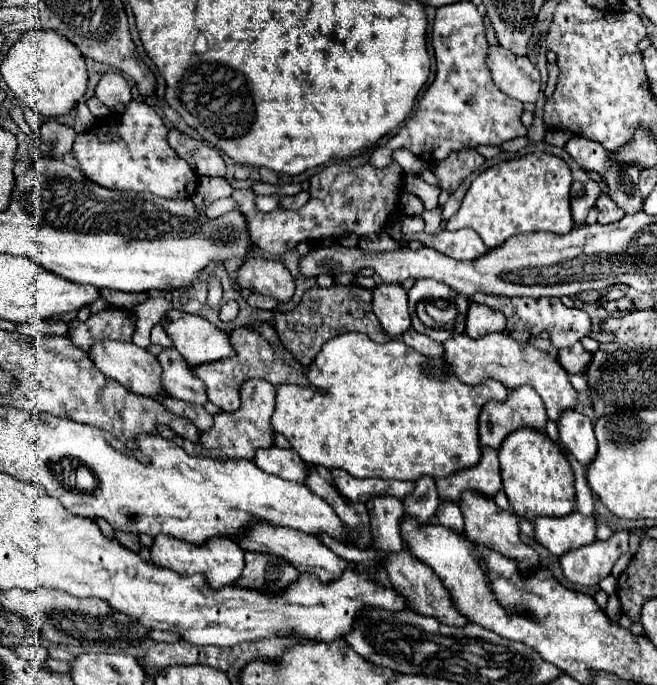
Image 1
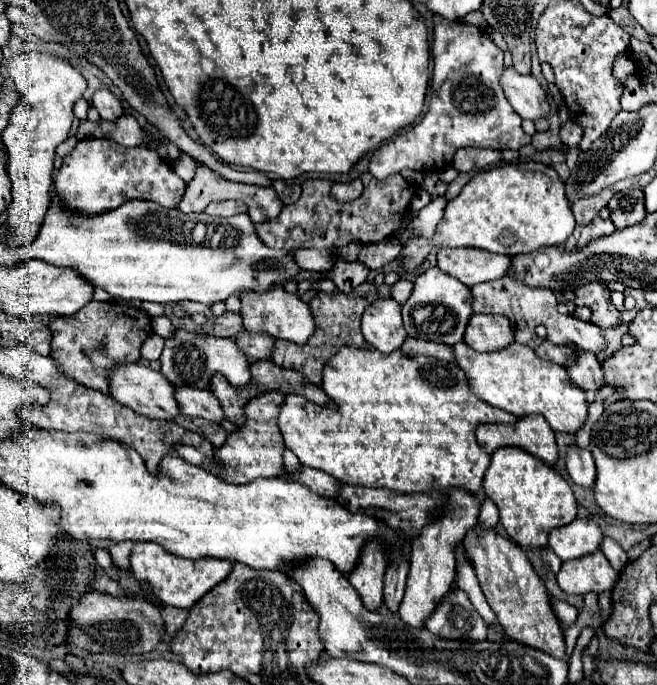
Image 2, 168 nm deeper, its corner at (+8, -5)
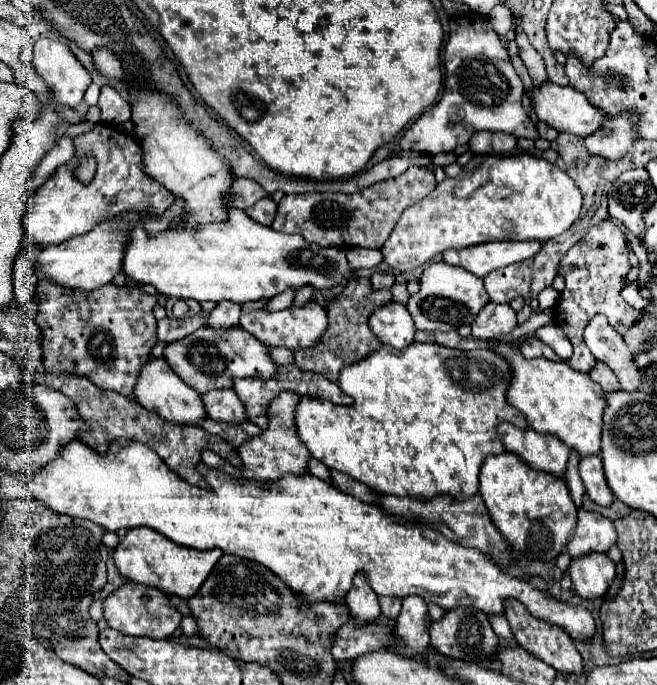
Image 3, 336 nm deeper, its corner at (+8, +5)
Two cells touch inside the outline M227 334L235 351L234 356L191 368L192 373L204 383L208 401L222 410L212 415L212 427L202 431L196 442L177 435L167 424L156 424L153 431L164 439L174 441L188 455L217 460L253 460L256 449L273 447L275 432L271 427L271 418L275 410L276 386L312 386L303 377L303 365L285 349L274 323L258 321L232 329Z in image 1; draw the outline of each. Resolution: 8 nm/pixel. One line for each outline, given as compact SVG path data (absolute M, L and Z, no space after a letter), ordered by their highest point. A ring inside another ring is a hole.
M258 321L232 329L227 334L230 345L235 351L234 356L203 365L194 365L191 368L192 373L204 383L208 401L214 403L220 410L233 412L239 409L239 387L248 379L265 379L274 386L291 384L312 387L311 383L303 377L303 365L282 344L274 323Z
M248 379L239 387L239 409L233 412L220 411L212 415L213 425L207 431L202 431L198 441L184 439L167 424L156 424L153 431L164 439L174 441L188 455L204 456L214 459L253 460L256 449L273 447L275 432L271 427L271 418L275 410L276 386L265 379Z

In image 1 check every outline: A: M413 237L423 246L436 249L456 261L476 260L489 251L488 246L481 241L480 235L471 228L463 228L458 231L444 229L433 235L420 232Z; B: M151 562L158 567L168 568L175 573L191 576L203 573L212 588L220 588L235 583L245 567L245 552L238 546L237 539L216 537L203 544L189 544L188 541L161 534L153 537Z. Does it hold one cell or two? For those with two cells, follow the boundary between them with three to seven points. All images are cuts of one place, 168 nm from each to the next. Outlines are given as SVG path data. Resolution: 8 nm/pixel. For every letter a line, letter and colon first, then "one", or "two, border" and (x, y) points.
A: one
B: one

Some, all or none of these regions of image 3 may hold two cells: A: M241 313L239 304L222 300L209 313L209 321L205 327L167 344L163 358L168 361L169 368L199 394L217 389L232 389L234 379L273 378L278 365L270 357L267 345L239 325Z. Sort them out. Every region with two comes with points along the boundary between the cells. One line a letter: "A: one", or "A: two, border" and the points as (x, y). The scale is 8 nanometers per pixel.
A: two, border (238, 325), (216, 328), (206, 326)

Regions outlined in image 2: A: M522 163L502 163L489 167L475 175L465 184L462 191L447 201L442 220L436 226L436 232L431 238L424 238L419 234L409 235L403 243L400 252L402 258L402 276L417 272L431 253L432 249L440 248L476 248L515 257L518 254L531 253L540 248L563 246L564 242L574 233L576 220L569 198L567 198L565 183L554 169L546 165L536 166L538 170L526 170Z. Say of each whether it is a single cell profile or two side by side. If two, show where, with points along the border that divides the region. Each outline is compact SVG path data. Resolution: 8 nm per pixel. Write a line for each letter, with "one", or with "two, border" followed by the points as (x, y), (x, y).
A: one

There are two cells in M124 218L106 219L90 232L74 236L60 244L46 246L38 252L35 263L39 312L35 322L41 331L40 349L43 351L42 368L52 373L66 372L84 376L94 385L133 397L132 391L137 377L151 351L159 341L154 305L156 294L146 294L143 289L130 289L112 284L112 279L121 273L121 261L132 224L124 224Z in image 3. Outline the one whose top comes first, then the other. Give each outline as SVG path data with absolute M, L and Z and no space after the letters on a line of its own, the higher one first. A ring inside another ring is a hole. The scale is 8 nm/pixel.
M124 218L106 219L90 232L74 236L60 244L46 246L38 252L35 263L36 275L55 285L71 291L93 292L121 273L121 261L132 224L124 224Z
M38 276L36 298L40 303L35 322L41 331L42 368L57 374L66 372L84 376L99 388L132 398L140 367L150 360L152 348L159 341L157 319L153 313L154 305L158 303L156 296L146 294L143 289L130 289L126 286L120 288L112 283L93 292L71 291L56 288Z

